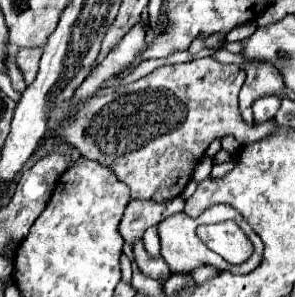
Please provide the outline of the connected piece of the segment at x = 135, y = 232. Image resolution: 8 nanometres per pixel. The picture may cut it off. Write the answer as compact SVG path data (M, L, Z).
M178 196L170 200L170 204L154 204L150 200L130 200L124 218L122 218L122 236L128 244L134 244L142 238L142 234L150 228L160 224L166 216L182 212L184 200Z

